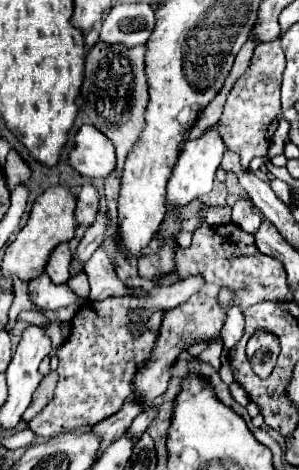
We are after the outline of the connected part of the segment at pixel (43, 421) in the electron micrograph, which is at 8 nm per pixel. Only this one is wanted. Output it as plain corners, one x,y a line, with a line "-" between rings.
188,276
172,286
156,286
150,292
150,298
108,298
102,302
88,302
78,314
72,318
72,334
70,338
58,348
58,386
54,390
54,398
50,404
30,420
30,428
42,436
42,438
54,438
64,432
74,430
86,430
100,420
112,416
118,412
124,404
124,400
132,394
132,378
136,374
136,368
148,358
156,332
142,332
140,338
134,338
128,332
128,324
132,322
128,318
130,308
144,308
144,318
140,322
146,322
150,314
154,314
158,308
172,310
178,304
186,302
194,292
198,292
204,284
202,276

